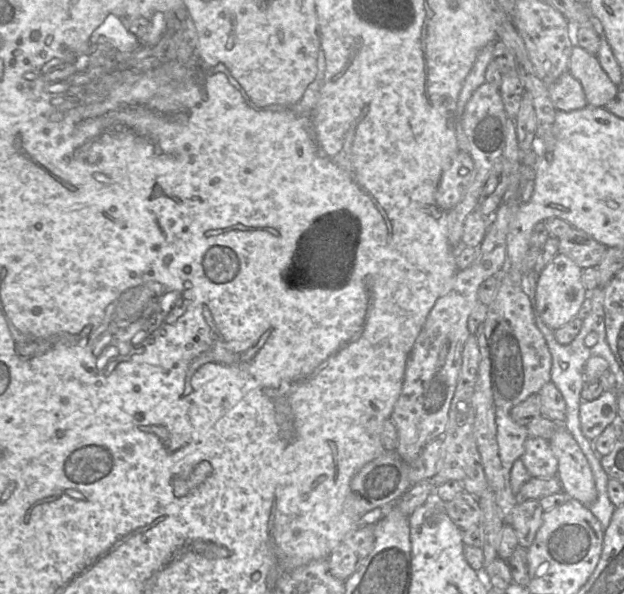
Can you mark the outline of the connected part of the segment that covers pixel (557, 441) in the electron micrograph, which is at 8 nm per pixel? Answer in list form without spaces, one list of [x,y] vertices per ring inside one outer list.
[[[563,424],[549,443],[558,460],[557,478],[563,491],[589,507],[597,498],[597,490],[591,468],[579,445]]]

